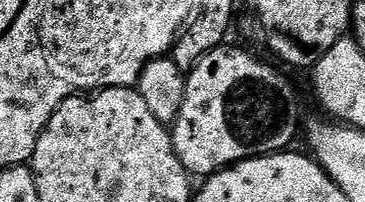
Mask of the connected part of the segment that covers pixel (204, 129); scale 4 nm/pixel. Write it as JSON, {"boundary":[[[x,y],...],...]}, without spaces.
{"boundary":[[[232,44],[219,46],[216,50],[211,50],[206,56],[202,56],[202,60],[198,60],[198,64],[186,74],[186,100],[182,100],[182,112],[178,112],[176,121],[170,127],[172,135],[172,143],[174,144],[174,152],[178,156],[178,160],[188,169],[189,175],[204,174],[203,176],[211,176],[219,174],[222,170],[227,170],[229,166],[237,166],[240,162],[245,162],[251,158],[264,158],[267,154],[279,154],[287,151],[288,146],[296,138],[296,133],[302,130],[302,122],[300,126],[300,98],[296,95],[294,87],[288,83],[288,78],[284,74],[279,74],[272,66],[267,66],[264,62],[259,62],[252,54],[247,54],[244,50],[235,50]]]}

